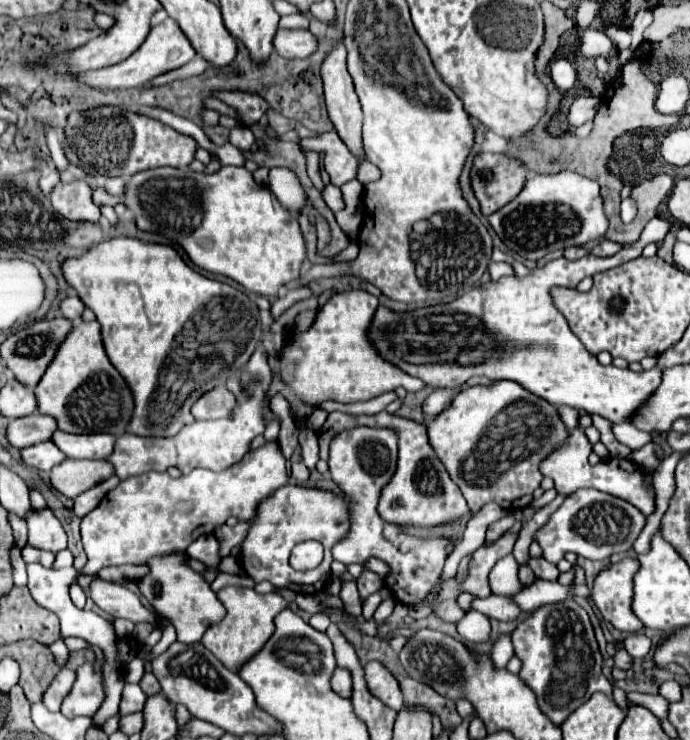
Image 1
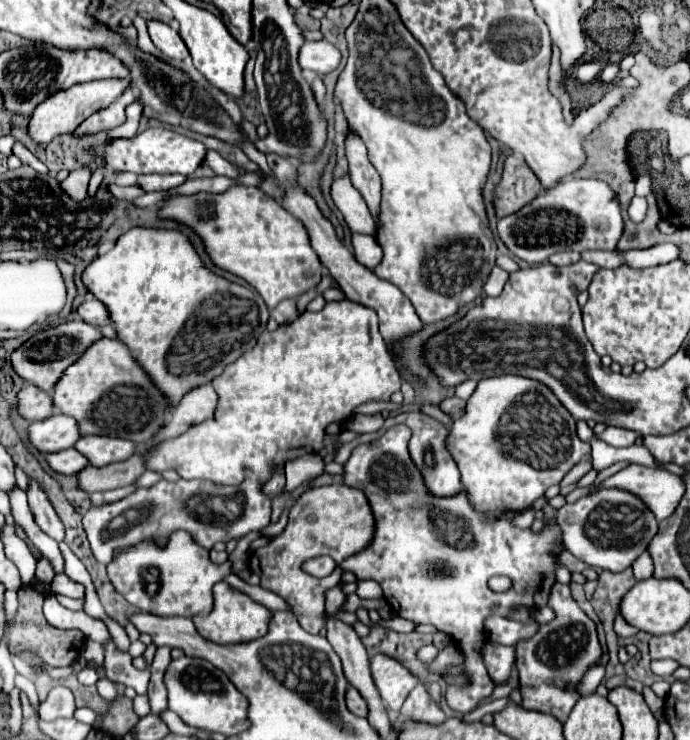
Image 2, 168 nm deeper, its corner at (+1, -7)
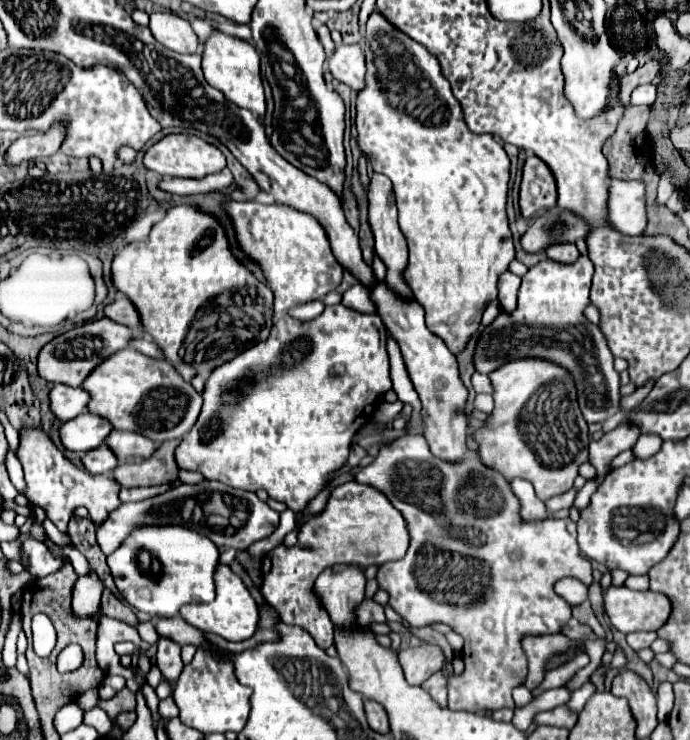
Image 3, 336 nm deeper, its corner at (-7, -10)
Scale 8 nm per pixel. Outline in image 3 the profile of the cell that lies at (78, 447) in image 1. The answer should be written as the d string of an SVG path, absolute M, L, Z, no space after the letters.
M112 431L106 445L112 447L122 463L128 463L128 459L130 463L142 463L142 459L148 459L156 451L156 443L136 431Z

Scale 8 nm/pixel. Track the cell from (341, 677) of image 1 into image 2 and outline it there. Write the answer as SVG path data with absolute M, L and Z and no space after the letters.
M348 686L346 690L346 708L352 712L352 714L358 714L358 716L366 716L366 702L362 700L360 692L352 686Z

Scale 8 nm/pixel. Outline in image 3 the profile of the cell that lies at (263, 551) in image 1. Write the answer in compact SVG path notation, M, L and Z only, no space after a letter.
M358 481L344 483L332 491L322 515L304 523L300 531L300 545L280 545L270 551L270 569L264 573L260 593L270 605L278 607L282 623L304 629L312 635L320 649L328 649L334 643L334 625L328 611L320 607L312 593L314 579L320 571L338 563L366 569L370 565L396 561L406 555L408 543L410 535L406 521L384 493L370 485L360 485Z

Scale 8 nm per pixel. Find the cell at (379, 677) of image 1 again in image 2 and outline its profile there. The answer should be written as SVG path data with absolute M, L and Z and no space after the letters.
M376 654L370 660L370 670L372 670L372 680L386 708L392 714L400 712L406 696L418 684L418 680L406 668L402 668L402 664L396 664L394 658L388 658L382 654Z

